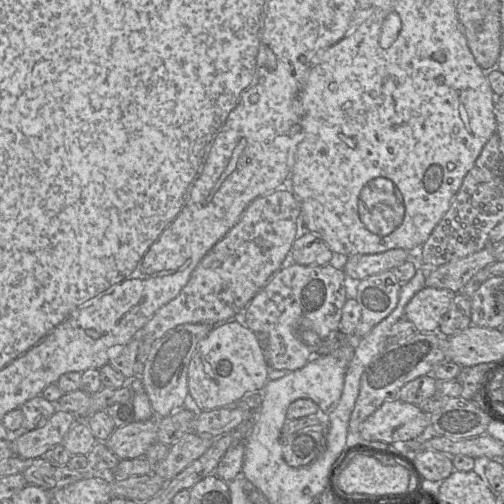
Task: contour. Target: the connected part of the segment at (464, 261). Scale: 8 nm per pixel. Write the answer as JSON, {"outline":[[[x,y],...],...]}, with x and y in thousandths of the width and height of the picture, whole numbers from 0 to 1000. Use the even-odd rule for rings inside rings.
{"outline":[[[976,486],[925,510],[849,536],[845,569],[881,571],[909,581],[954,534],[988,518]]]}

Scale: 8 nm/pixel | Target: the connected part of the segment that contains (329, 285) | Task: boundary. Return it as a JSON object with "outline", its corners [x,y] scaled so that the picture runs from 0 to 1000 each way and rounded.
{"outline":[[[569,520],[500,591],[474,631],[510,669],[536,732],[585,736],[627,704],[593,671],[593,659],[615,653],[639,673],[663,669],[673,659],[687,595],[687,544],[673,520],[639,528]]]}

